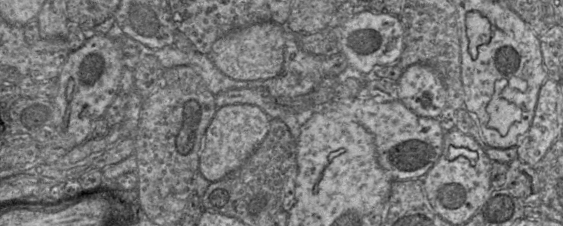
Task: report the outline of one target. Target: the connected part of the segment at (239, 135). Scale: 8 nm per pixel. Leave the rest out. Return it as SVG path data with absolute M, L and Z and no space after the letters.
M234 104L217 108L203 137L198 172L212 183L238 169L264 140L270 120L256 105Z

